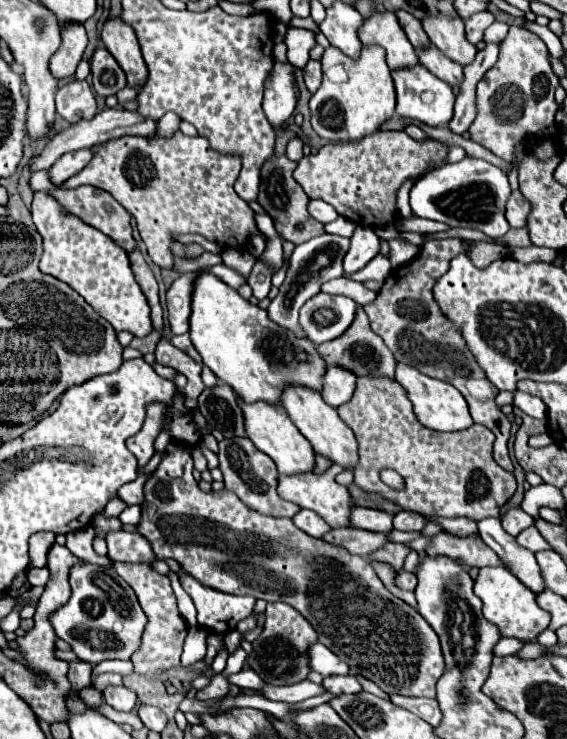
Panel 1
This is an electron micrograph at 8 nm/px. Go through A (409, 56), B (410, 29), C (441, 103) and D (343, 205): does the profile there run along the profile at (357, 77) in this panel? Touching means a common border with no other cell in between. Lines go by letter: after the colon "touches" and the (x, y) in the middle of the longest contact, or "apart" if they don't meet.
A: touches (384, 51)
B: apart
C: touches (395, 91)
D: touches (353, 141)

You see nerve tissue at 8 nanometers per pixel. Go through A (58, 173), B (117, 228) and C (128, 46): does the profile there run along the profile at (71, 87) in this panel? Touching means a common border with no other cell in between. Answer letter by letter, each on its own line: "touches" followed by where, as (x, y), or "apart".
A: apart
B: apart
C: apart

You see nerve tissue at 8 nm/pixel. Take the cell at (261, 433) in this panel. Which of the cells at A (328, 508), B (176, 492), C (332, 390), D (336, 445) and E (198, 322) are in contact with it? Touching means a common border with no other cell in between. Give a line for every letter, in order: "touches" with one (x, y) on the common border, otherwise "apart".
A: touches (296, 473)
B: apart
C: apart
D: touches (299, 429)
E: touches (259, 401)

